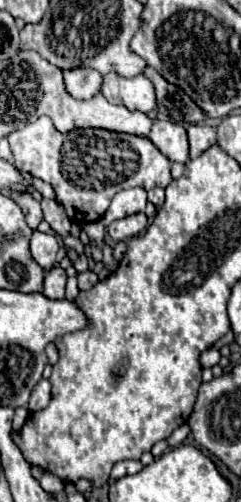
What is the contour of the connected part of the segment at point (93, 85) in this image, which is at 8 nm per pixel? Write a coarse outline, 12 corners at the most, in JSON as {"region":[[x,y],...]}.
{"region":[[94,69],[64,73],[74,99],[90,99],[100,91],[102,75]]}

